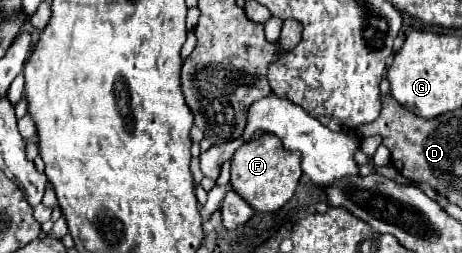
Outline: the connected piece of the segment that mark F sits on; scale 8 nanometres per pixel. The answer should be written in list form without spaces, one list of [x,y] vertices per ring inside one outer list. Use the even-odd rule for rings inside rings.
[[[269,133],[241,145],[231,159],[233,189],[259,213],[271,213],[281,209],[293,197],[301,173],[303,171],[299,153],[283,149],[283,143]]]

